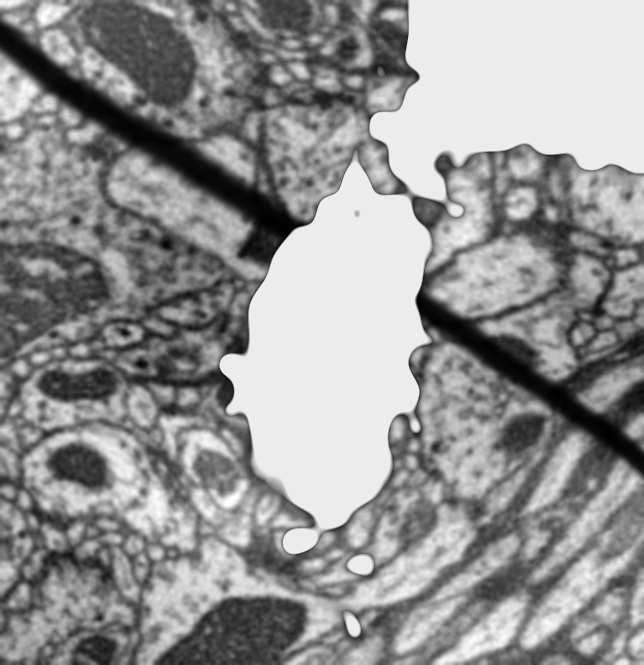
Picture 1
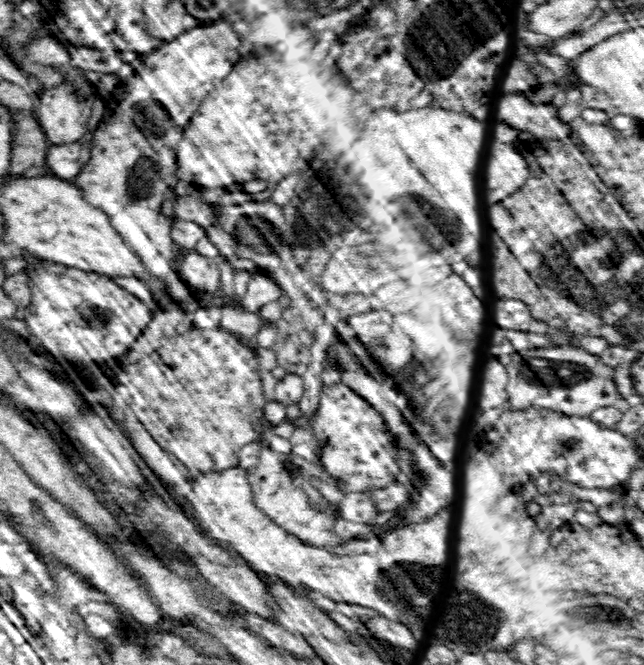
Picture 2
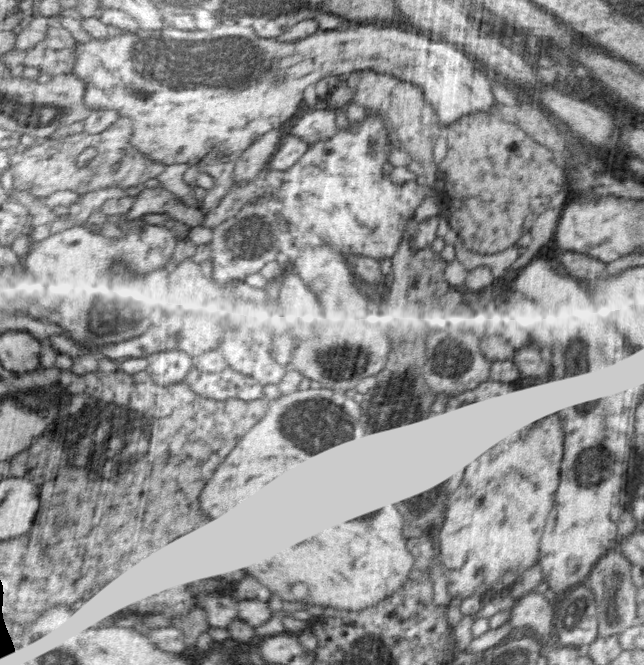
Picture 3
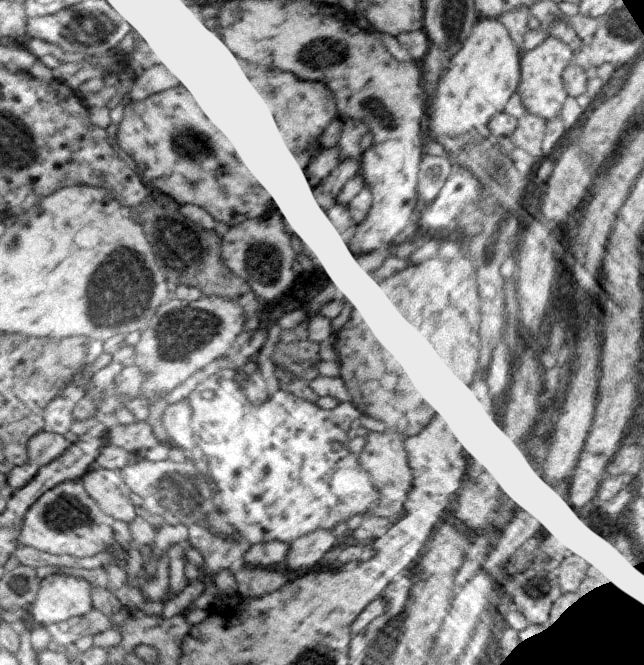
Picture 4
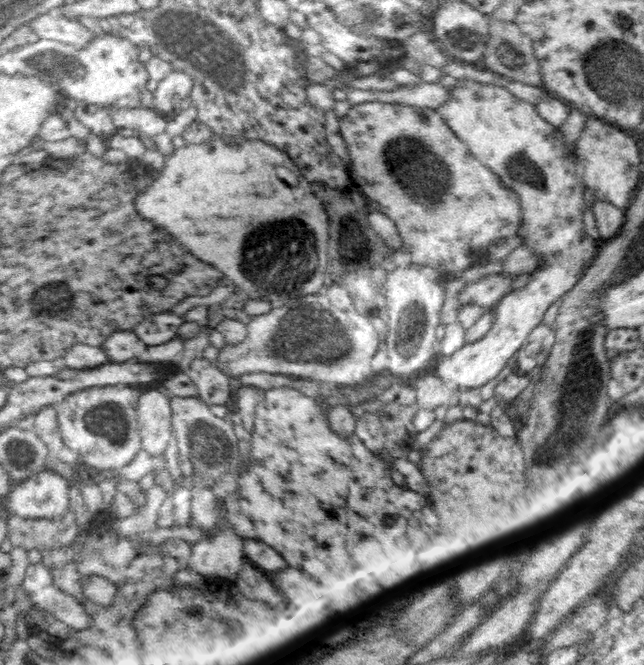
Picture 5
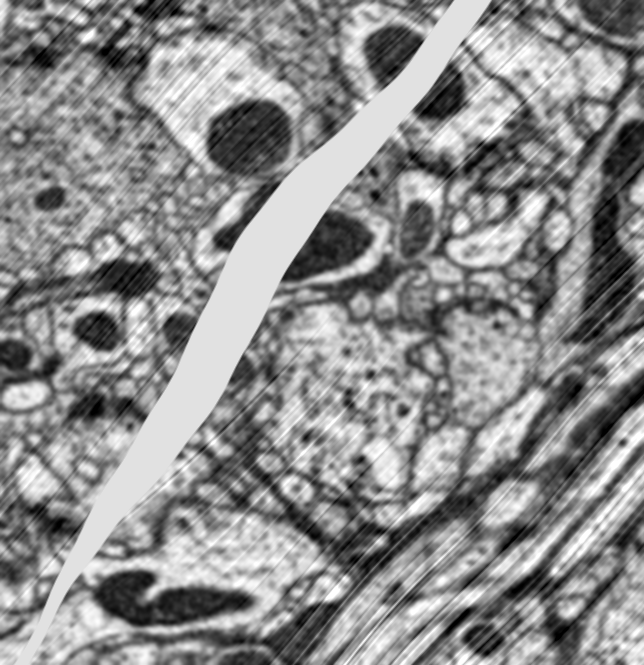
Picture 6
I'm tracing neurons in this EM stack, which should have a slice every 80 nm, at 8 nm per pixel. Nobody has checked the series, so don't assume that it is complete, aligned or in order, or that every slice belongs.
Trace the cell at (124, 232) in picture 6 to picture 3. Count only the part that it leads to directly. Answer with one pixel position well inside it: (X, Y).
(227, 384)

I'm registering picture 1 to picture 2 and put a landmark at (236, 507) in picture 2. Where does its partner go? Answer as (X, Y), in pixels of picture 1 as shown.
(443, 532)

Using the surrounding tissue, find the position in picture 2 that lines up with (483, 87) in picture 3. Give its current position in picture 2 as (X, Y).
(187, 487)

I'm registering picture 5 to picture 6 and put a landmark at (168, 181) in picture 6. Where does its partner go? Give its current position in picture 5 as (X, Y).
(192, 290)

